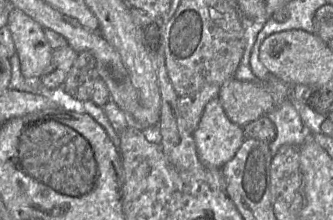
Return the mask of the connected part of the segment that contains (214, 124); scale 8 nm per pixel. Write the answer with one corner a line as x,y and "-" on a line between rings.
219,97
206,105
193,135
199,159
217,169
234,158
246,139
243,127
229,119

